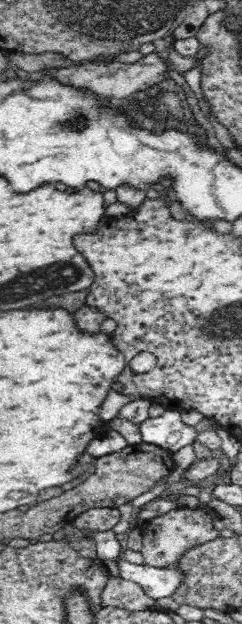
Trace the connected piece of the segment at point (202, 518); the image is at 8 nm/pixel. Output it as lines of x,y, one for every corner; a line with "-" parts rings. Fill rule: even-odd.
181,506
180,509
171,510
162,516
143,522
139,526
139,532
142,535
140,553
143,557
143,565
153,565
157,568
174,566
187,548
219,538
221,526
218,522
217,515
208,506
201,506
197,509

